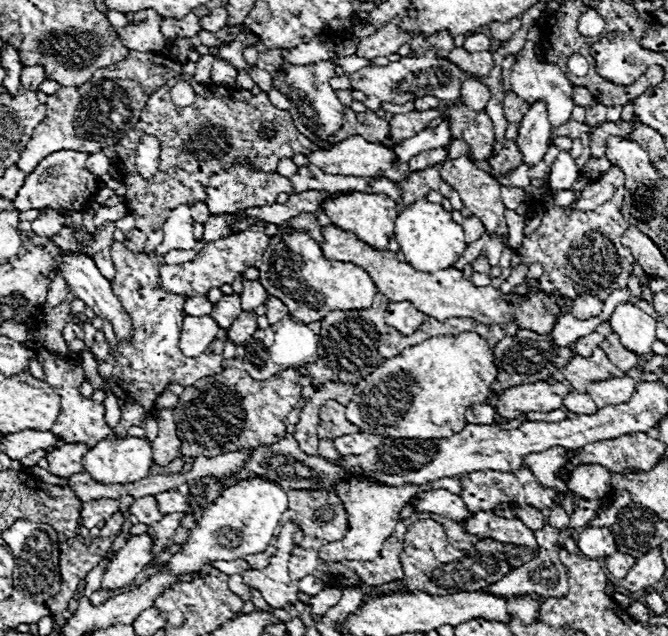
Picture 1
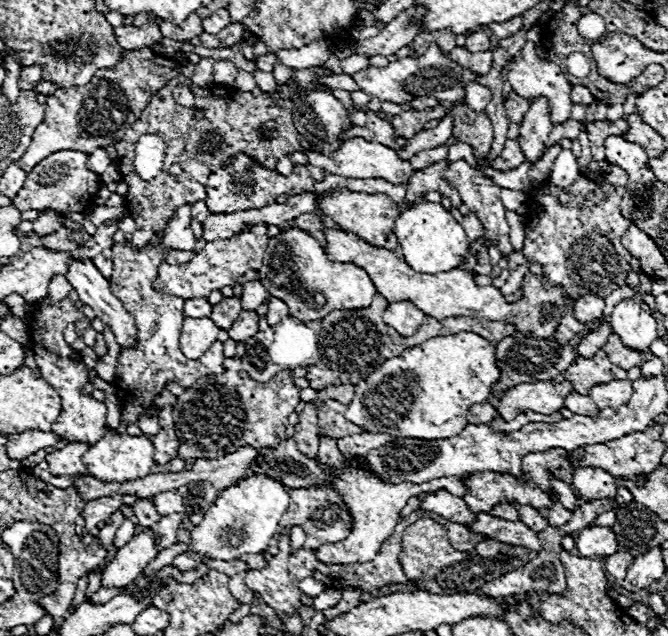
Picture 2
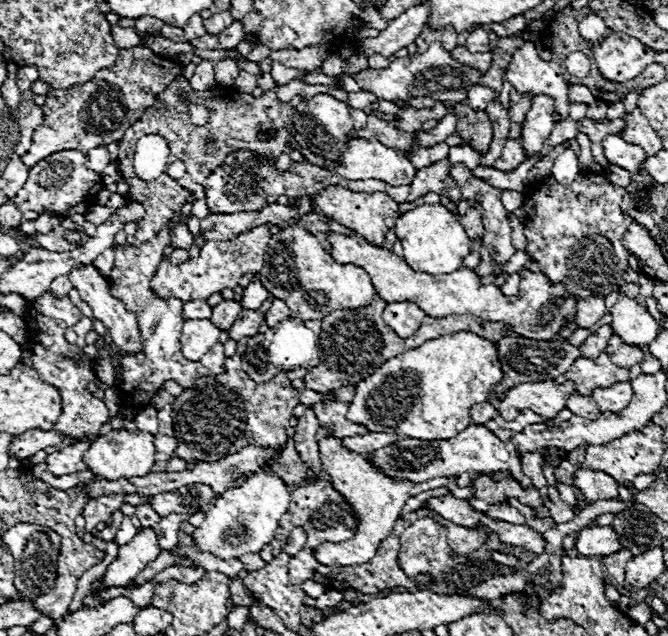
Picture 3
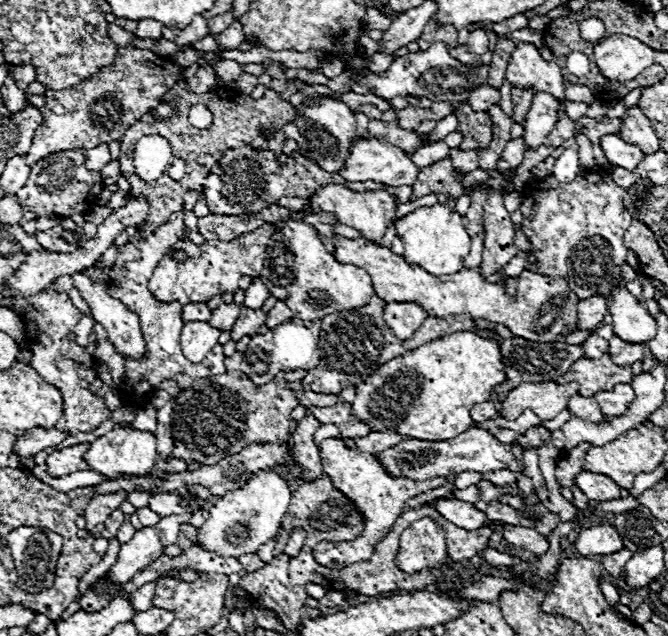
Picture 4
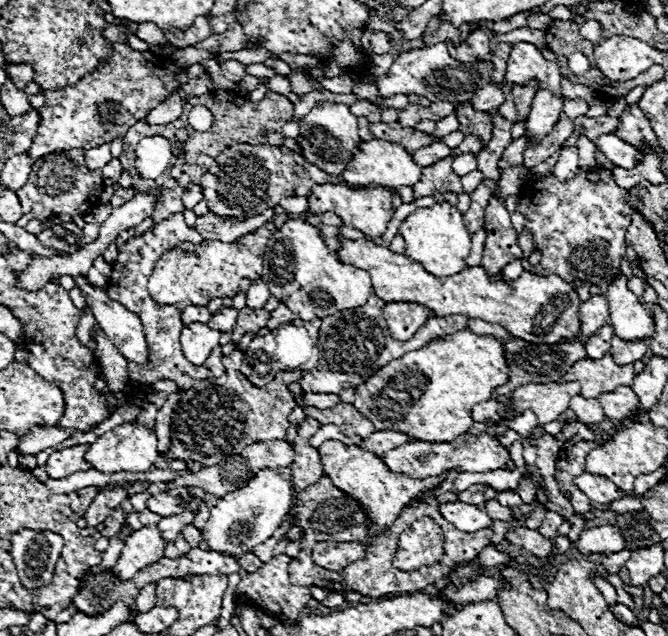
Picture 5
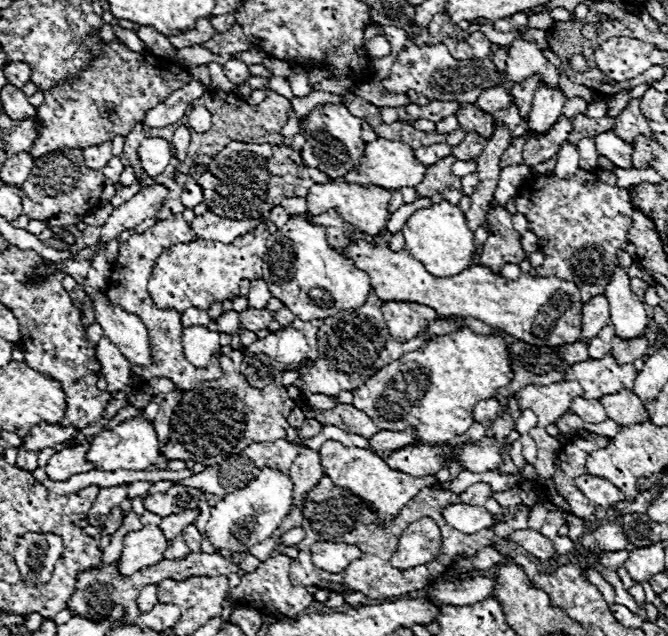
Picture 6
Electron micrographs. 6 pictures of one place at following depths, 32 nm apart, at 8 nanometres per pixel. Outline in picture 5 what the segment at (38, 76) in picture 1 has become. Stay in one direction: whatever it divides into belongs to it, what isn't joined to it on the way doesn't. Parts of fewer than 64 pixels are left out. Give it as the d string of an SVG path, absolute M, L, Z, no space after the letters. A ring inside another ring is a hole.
M6 64L6 74L8 78L12 78L12 82L16 82L16 86L20 86L20 90L32 82L34 70L30 64Z

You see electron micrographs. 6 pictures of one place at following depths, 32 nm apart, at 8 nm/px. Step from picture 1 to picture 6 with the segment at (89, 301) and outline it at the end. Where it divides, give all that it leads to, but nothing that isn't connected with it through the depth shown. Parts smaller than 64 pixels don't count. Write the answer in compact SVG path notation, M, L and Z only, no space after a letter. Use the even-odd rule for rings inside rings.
M100 292L94 296L96 322L102 326L104 336L136 366L152 366L152 348L148 340L148 330L138 316L132 316L112 302L108 302Z

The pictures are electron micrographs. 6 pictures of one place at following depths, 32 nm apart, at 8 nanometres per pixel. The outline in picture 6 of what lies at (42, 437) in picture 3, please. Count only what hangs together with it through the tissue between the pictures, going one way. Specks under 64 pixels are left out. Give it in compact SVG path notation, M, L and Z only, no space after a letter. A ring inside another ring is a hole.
M40 422L34 426L28 434L28 438L22 438L22 444L26 450L42 450L42 448L54 448L70 438L74 438L78 428L74 426L62 426L62 424L46 424Z

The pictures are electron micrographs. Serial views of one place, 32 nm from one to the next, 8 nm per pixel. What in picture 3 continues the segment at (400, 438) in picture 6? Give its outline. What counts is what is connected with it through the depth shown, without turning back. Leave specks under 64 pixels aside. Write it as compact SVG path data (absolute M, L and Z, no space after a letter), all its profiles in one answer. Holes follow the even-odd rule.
M370 432L366 436L354 436L354 438L342 438L342 446L346 450L356 450L360 454L370 454L374 450L380 450L384 446L390 446L398 442L400 438L396 434L386 434L386 432Z

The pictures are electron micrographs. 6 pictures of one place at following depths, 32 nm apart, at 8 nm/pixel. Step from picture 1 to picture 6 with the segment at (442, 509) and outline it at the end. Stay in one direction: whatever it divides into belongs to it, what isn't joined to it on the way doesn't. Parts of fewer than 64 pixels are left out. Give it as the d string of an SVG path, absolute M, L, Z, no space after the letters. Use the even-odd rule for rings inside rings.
M456 504L444 508L444 520L466 534L476 534L478 530L486 530L494 526L494 518L486 508L480 506L468 506L468 504Z

